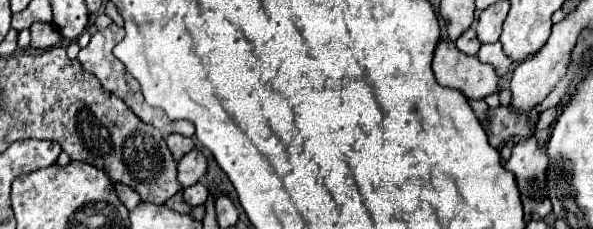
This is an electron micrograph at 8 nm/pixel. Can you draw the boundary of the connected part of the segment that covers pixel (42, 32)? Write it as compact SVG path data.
M33 22L33 26L29 30L31 34L29 46L33 50L45 50L45 48L57 46L63 40L61 32L57 32L57 28L49 22Z

